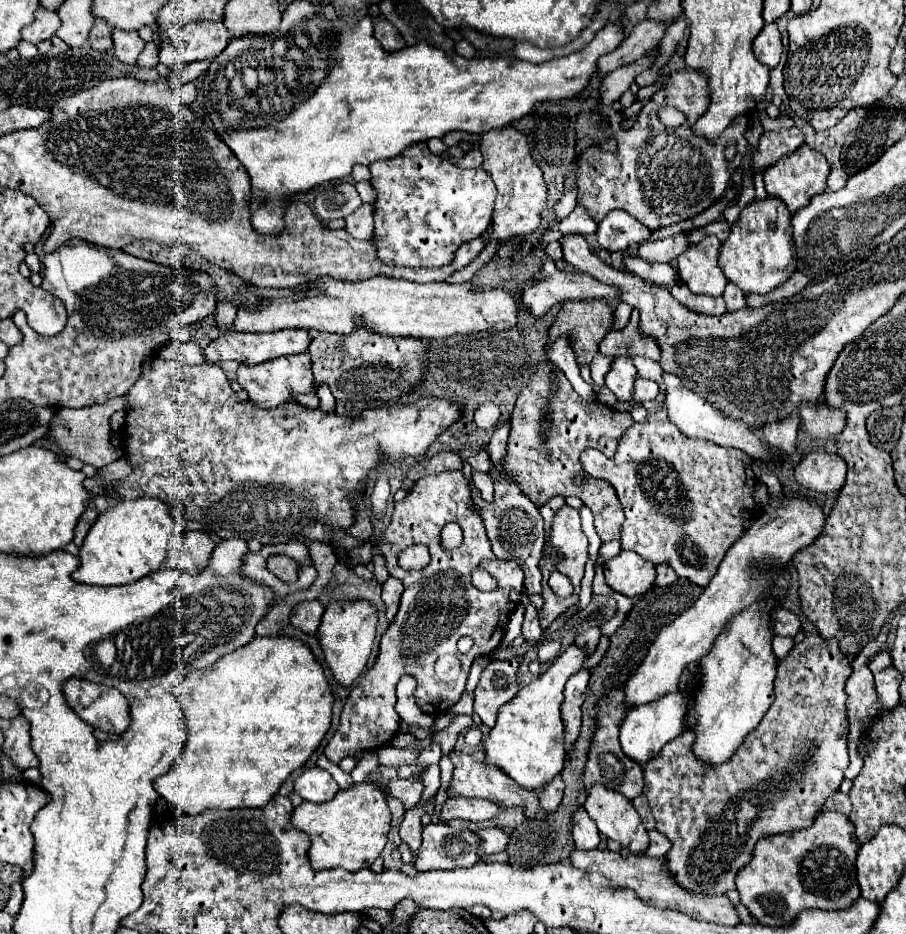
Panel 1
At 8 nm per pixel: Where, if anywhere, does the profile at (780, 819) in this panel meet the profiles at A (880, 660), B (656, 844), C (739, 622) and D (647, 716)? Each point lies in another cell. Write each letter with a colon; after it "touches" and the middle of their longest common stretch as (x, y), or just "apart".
A: apart
B: touches (668, 838)
C: touches (745, 736)
D: touches (663, 746)

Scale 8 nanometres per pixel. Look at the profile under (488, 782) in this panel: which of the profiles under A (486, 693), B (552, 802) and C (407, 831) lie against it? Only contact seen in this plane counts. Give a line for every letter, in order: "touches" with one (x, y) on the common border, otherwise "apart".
A: apart
B: touches (539, 804)
C: apart

